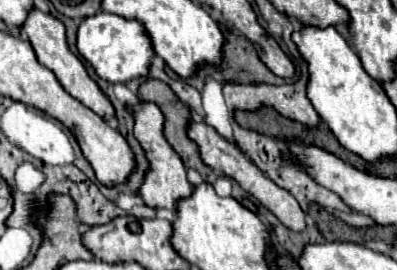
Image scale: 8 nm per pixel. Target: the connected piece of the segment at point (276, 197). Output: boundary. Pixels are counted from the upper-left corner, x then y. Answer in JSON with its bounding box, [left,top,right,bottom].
[188,120,304,230]

